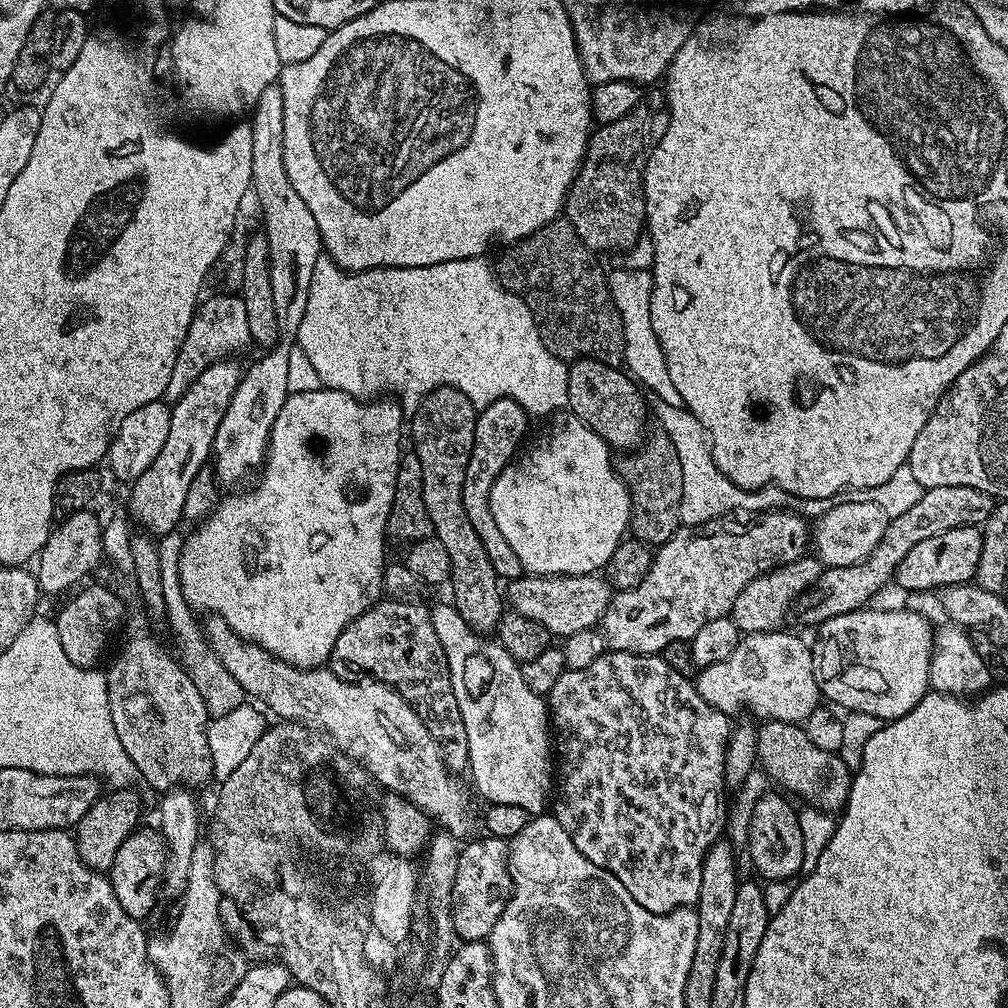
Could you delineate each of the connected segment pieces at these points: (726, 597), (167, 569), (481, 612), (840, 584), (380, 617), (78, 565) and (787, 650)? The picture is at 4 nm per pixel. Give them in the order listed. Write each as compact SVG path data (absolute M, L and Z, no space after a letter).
M773 510L771 512L753 512L748 515L729 514L719 516L705 524L689 524L677 528L676 533L672 535L666 543L659 545L655 549L652 565L646 574L646 578L642 578L642 582L638 582L638 586L633 588L625 588L617 591L613 595L612 600L608 603L608 609L602 619L600 619L599 627L604 634L605 645L614 652L633 652L634 654L642 654L650 656L653 654L663 653L666 646L670 646L670 642L678 642L679 640L691 641L694 634L698 634L698 630L702 630L702 626L706 626L706 622L710 622L719 616L727 616L734 606L734 598L738 598L738 594L742 594L742 590L746 590L746 586L754 578L758 578L764 572L769 572L771 568L775 568L777 564L785 564L786 562L794 562L800 556L805 555L806 549L810 544L810 524L805 517L798 515L797 512L785 512L783 510Z
M179 531L168 532L166 535L159 537L157 544L159 546L158 558L161 559L162 596L167 614L165 623L167 628L169 627L171 632L176 634L180 652L178 662L181 668L187 671L191 682L194 683L206 702L209 715L214 718L228 715L232 709L244 704L248 695L242 690L242 686L235 681L234 676L222 666L220 659L212 652L201 621L186 602L185 595L182 594L178 564L181 561L184 536Z
M428 484L428 501L426 502L426 510L430 514L430 522L432 523L432 531L435 539L442 542L442 546L446 546L446 554L450 554L450 566L452 567L452 574L450 577L450 589L452 588L451 599L454 601L458 614L462 614L462 618L466 618L466 624L474 629L475 632L481 634L492 634L499 629L500 617L506 611L506 600L502 595L502 581L497 576L494 566L490 566L490 558L486 558L486 549L482 547L482 541L478 539L478 533L475 532L474 526L470 526L470 518L466 518L466 506L460 508L462 504L462 492L440 492L440 484Z
M934 486L925 488L924 496L905 510L903 514L891 517L886 526L885 534L878 546L874 547L868 559L860 564L846 566L845 568L825 567L820 573L820 581L816 587L809 588L812 596L824 600L819 608L824 620L834 618L838 614L853 612L856 608L863 608L872 600L887 584L893 583L896 567L902 558L906 558L907 552L918 542L926 538L935 538L937 534L946 534L946 530L954 530L962 526L971 528L982 526L990 518L995 510L997 501L990 494L982 490L974 490L974 486Z
M384 598L367 608L350 626L338 634L330 657L330 667L343 680L377 680L388 684L412 709L420 715L422 722L432 732L432 737L440 746L445 766L453 774L463 773L468 767L470 746L466 742L466 725L462 722L462 710L458 710L458 698L454 698L454 686L450 684L450 666L438 634L434 634L432 613L420 604L408 604L404 598Z
M84 509L82 511L69 513L64 522L55 527L49 536L48 540L40 551L36 566L37 580L40 589L43 593L58 594L72 586L77 587L98 564L99 560L103 559L105 541L102 539L102 520L100 516L92 513L92 510Z
M788 631L753 632L745 635L738 642L734 654L730 654L730 658L723 662L714 662L714 666L706 666L695 673L694 683L698 694L702 694L702 698L706 698L710 706L714 706L714 710L722 710L730 718L735 717L735 712L745 708L746 711L753 712L760 722L777 720L777 725L783 726L807 721L808 716L822 704L820 687L812 665L812 648L804 645L794 633Z

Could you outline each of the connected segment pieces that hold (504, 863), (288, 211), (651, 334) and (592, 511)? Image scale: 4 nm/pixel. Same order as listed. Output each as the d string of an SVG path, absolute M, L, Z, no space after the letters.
M481 835L463 845L464 848L455 857L458 862L458 874L454 878L452 891L452 925L461 941L487 941L494 930L506 902L512 896L512 879L508 869L509 841L497 836Z
M271 84L259 95L252 109L251 122L251 182L253 197L258 198L264 220L262 234L267 238L270 258L270 286L273 287L274 315L277 317L278 338L284 344L297 345L297 334L306 314L311 275L323 253L321 232L306 202L294 190L285 168L282 150L283 101L280 86Z
M620 268L613 273L611 271L607 277L611 300L623 324L623 367L637 384L643 386L649 393L652 391L656 400L662 400L675 408L681 407L678 389L670 378L670 370L666 370L666 354L662 352L661 343L658 342L658 336L651 325L650 298L653 297L651 271L646 268L644 270Z
M560 414L555 419L557 420L553 422L552 429L533 448L525 447L511 464L504 467L502 474L498 474L498 478L490 490L490 510L494 513L494 522L498 522L498 530L502 530L506 542L510 542L514 554L518 554L522 566L529 573L537 576L577 576L587 572L596 574L607 565L614 550L619 546L620 541L625 539L626 533L629 531L628 519L632 513L632 503L628 501L628 487L621 482L619 474L612 469L613 453L607 442L594 429L586 426L577 416L571 414Z

